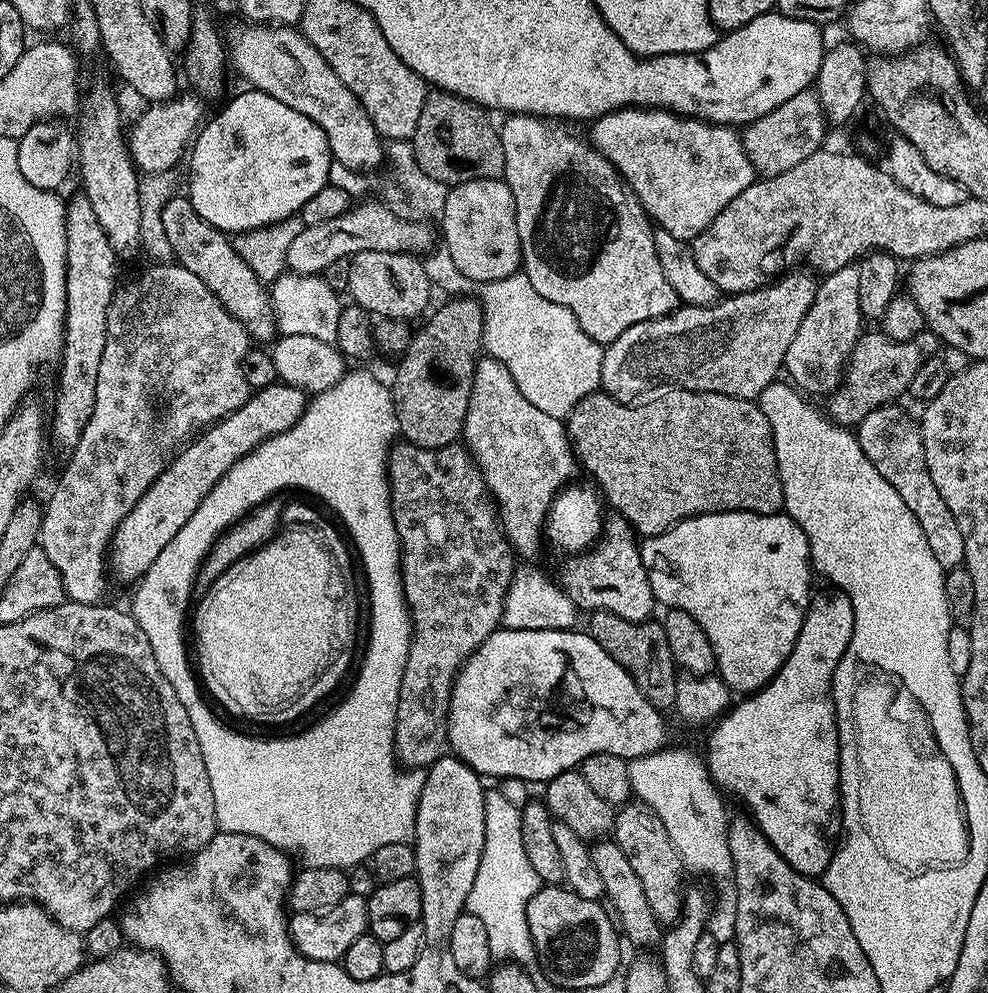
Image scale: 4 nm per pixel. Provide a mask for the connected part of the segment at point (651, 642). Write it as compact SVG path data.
M593 611L586 625L588 635L594 637L598 646L625 668L634 678L638 690L655 708L668 710L675 702L675 684L678 675L676 660L672 657L670 642L666 642L666 630L663 623L643 620L642 622L626 622L613 612Z

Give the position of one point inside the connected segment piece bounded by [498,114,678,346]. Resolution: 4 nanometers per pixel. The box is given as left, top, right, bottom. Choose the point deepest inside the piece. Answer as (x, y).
(586, 243)

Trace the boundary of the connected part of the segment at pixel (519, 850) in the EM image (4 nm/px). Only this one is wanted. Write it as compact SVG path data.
M501 790L485 791L484 809L486 842L478 866L478 878L474 878L474 886L470 886L466 910L486 926L486 934L490 934L490 950L497 961L528 966L536 960L536 948L530 938L526 908L542 882L538 874L534 874L530 858L526 858L526 846L522 846L520 809Z

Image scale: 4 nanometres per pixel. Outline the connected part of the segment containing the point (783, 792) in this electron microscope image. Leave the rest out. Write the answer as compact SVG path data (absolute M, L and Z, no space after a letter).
M835 586L825 589L809 599L794 650L790 650L778 674L771 677L759 692L745 695L741 704L733 703L719 717L720 725L708 736L706 755L706 767L713 784L725 793L733 792L749 808L745 809L762 834L766 834L774 850L778 850L794 870L813 878L823 877L830 866L842 832L840 739L836 707L832 701L832 679L854 634L854 606L850 598Z

